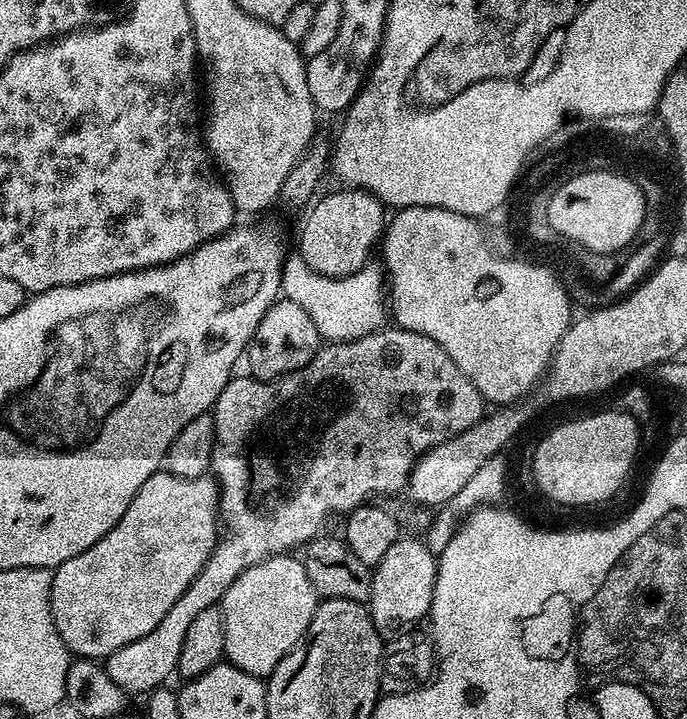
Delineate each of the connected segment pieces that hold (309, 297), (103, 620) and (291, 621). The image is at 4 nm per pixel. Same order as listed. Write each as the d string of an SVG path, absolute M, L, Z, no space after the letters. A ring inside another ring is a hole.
M299 254L289 255L284 262L280 283L283 299L302 306L325 341L357 340L380 331L386 324L386 308L380 305L386 300L386 276L379 267L372 267L365 266L346 277L326 277L311 269Z
M158 471L134 494L134 502L126 506L126 514L90 550L74 554L53 571L50 606L56 633L76 658L103 661L110 654L122 650L130 642L138 642L150 634L170 614L170 606L186 594L190 582L198 578L202 566L216 548L218 539L218 509L220 490L211 475L198 478L178 478L166 471Z
M295 555L268 556L262 562L250 566L237 578L226 590L222 601L224 614L224 655L227 663L232 664L238 670L242 670L251 676L267 678L273 670L282 662L284 655L295 644L303 640L306 630L316 613L318 597L310 578L304 569L303 559Z

